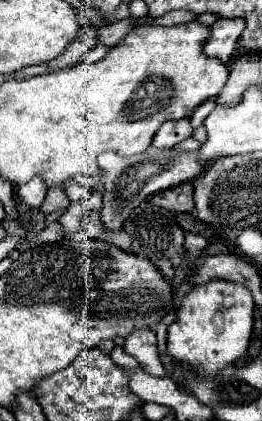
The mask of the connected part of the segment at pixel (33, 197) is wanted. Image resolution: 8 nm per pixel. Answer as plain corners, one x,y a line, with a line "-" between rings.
34,176
34,180
30,180
28,184
18,188
18,196
20,200
30,206
30,208
40,208
40,204
44,202
46,196
46,184
40,176

